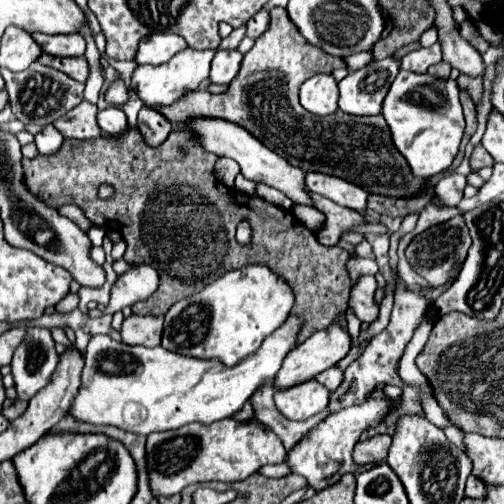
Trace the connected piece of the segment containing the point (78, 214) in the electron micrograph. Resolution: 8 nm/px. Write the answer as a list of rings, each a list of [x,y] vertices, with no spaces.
[[[66,204],[66,206],[62,206],[58,212],[60,212],[62,216],[66,216],[66,218],[70,218],[74,224],[78,224],[84,232],[88,232],[88,230],[94,226],[94,224],[84,216],[84,212],[82,212],[78,206],[68,206],[68,204]]]

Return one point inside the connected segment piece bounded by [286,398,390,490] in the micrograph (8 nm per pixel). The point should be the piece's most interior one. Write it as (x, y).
(325, 454)

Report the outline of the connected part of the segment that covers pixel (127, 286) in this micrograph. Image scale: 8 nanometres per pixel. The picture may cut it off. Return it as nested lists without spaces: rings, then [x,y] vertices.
[[[140,264],[118,278],[118,282],[112,288],[106,312],[114,314],[126,306],[134,306],[136,302],[146,300],[156,288],[158,288],[158,272],[146,264]]]

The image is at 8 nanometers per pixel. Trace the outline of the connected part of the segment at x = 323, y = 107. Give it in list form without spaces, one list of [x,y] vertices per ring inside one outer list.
[[[316,74],[300,88],[300,104],[314,116],[334,114],[338,108],[338,86],[332,74]]]

